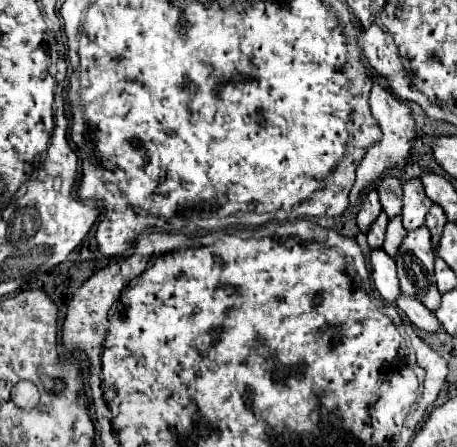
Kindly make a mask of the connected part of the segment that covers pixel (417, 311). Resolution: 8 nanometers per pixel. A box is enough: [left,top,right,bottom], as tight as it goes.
[396,295,440,333]

